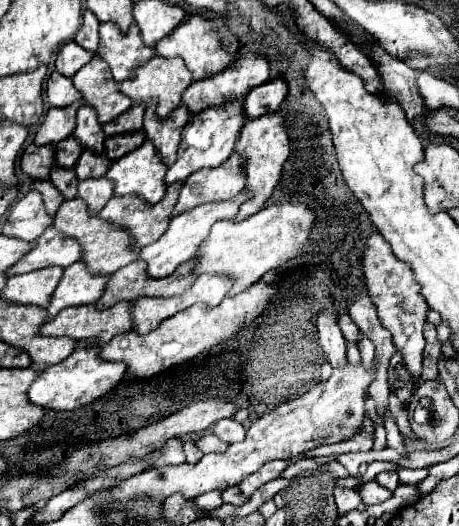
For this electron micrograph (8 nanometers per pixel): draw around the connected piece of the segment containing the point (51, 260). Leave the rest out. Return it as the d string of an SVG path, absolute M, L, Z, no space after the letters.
M49 227L37 239L37 247L33 251L29 251L19 263L15 263L7 273L21 275L21 273L37 271L37 269L43 269L49 265L69 267L79 259L81 259L81 245L75 243L73 237L61 235L57 229Z

